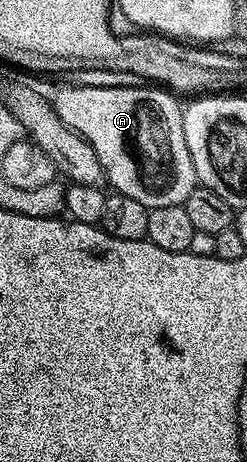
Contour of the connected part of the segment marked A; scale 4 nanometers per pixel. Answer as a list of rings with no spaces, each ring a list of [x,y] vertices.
[[[67,84],[61,86],[62,88],[57,92],[56,98],[54,94],[54,105],[62,124],[66,124],[74,132],[78,132],[90,144],[90,148],[94,148],[94,152],[98,155],[98,160],[104,169],[107,185],[112,185],[111,189],[115,193],[130,196],[133,200],[138,200],[138,204],[147,206],[149,210],[166,208],[167,206],[182,206],[184,204],[186,196],[190,196],[190,192],[194,192],[198,183],[194,172],[194,160],[190,160],[190,148],[186,148],[184,111],[181,103],[176,103],[178,98],[175,93],[164,88],[157,88],[152,84],[141,84],[138,88],[86,88],[85,86],[70,86]]]

